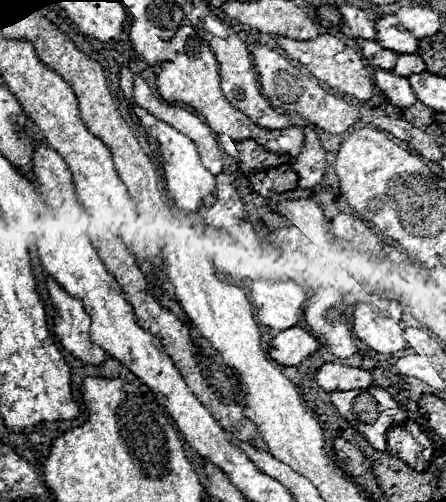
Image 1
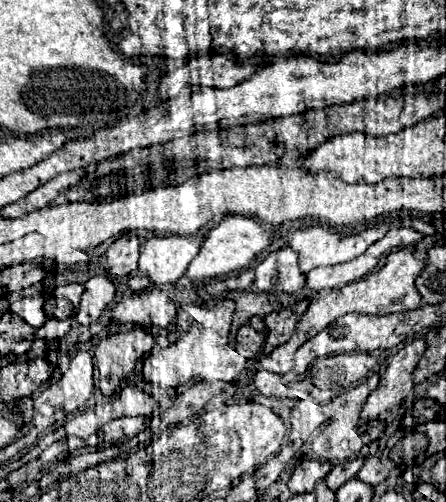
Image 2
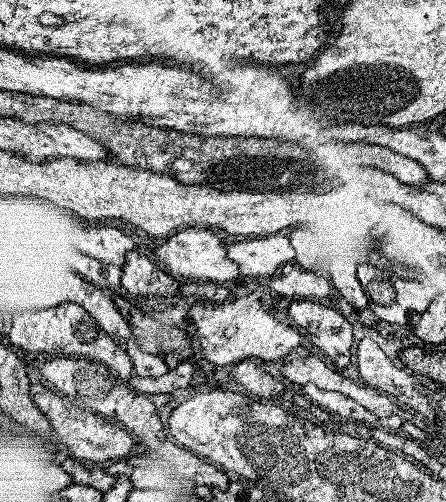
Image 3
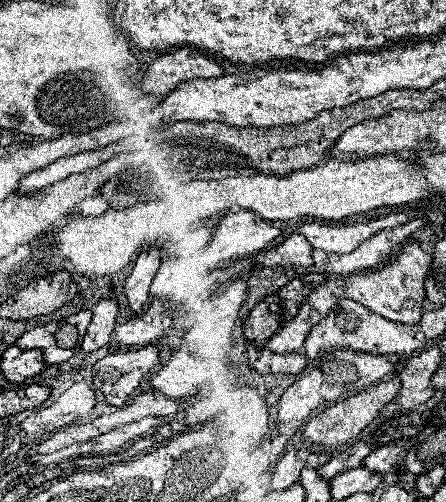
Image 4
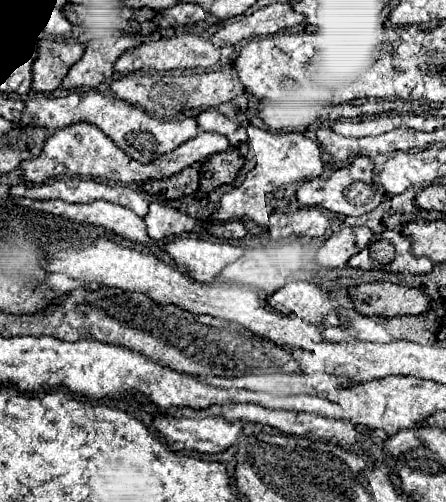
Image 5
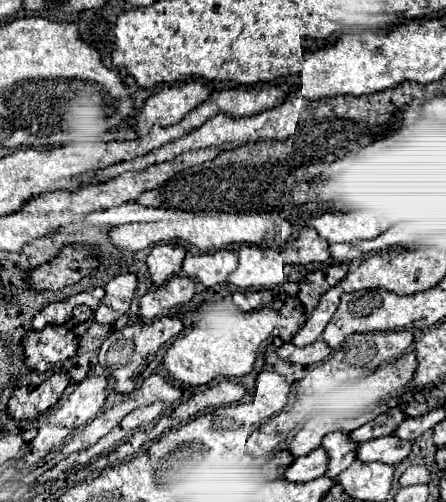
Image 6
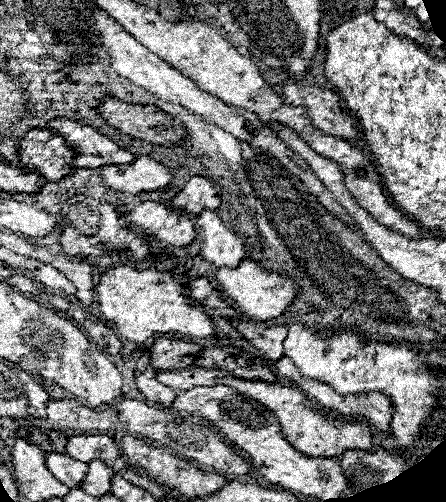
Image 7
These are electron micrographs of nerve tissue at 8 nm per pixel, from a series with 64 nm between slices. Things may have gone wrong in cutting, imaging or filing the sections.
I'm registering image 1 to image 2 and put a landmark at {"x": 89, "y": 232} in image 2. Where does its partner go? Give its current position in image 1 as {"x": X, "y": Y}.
{"x": 276, "y": 386}

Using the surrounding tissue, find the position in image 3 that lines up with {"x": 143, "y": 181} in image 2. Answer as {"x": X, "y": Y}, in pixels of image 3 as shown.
{"x": 295, "y": 180}

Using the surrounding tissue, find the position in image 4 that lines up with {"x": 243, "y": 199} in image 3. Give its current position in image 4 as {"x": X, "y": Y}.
{"x": 198, "y": 180}

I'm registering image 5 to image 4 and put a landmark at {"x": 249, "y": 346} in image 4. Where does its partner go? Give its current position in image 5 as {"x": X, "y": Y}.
{"x": 248, "y": 156}

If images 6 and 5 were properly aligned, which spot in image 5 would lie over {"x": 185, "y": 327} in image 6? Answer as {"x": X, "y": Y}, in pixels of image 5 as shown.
{"x": 284, "y": 189}

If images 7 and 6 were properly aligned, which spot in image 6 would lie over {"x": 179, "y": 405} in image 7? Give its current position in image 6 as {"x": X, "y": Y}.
{"x": 338, "y": 341}

